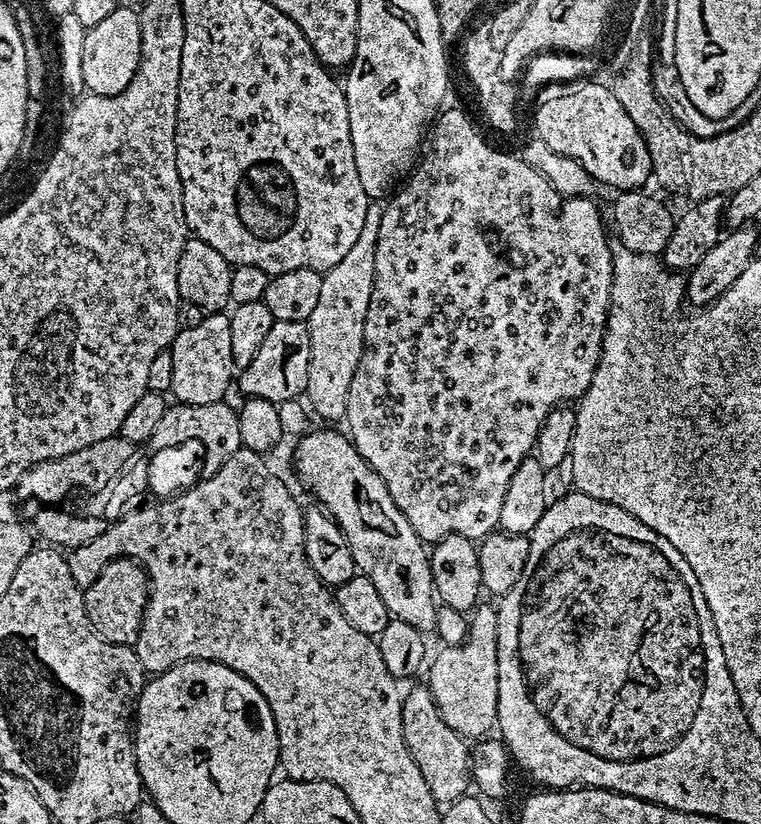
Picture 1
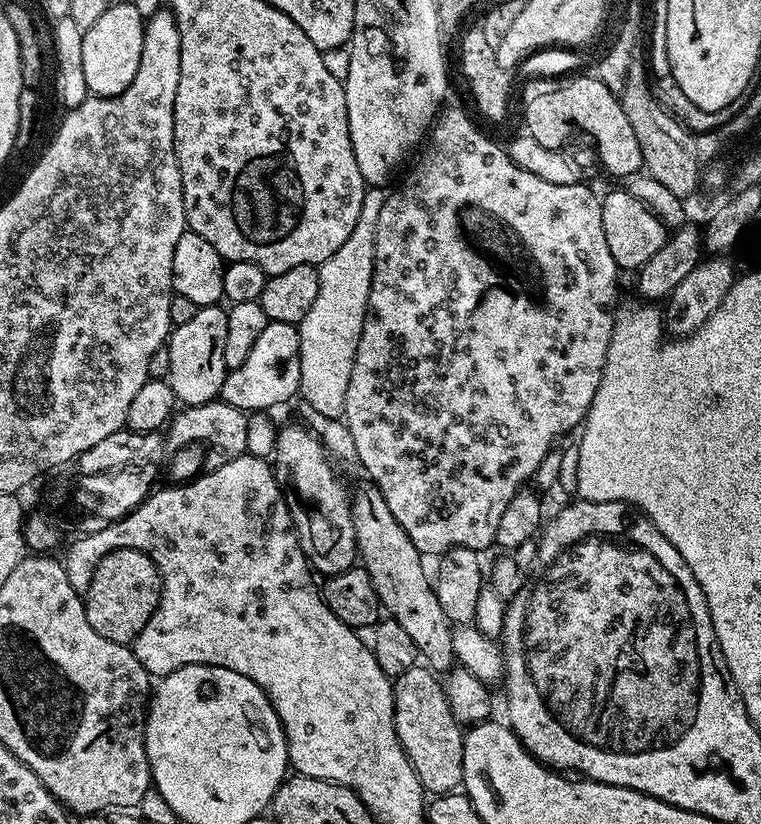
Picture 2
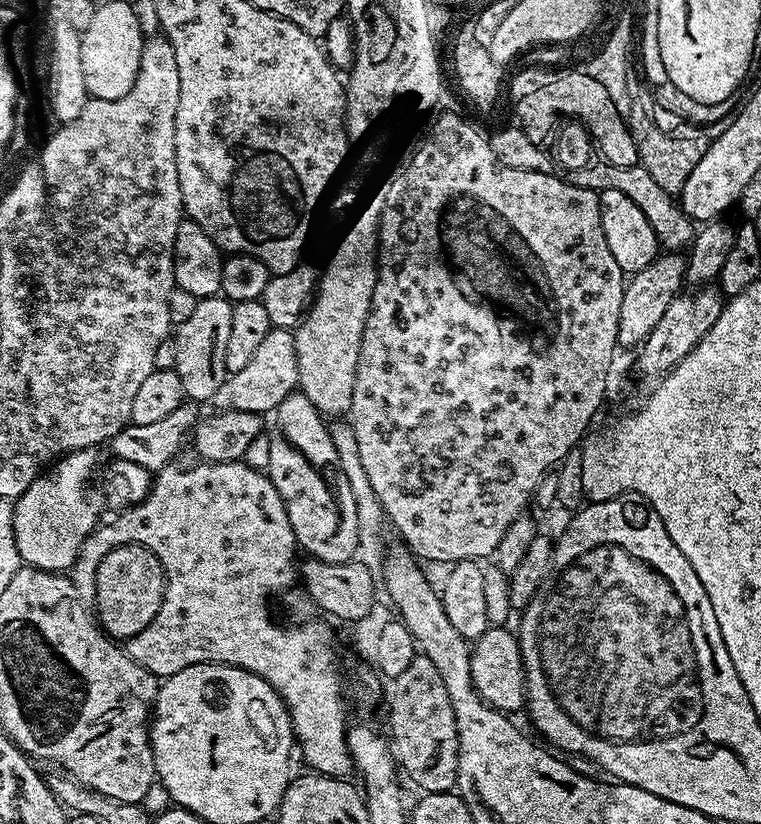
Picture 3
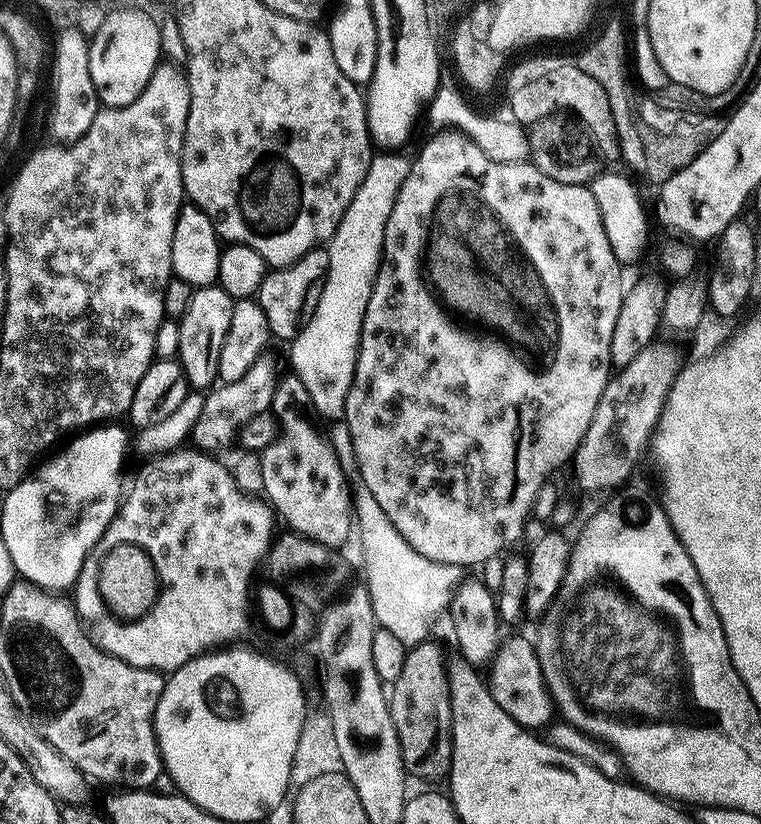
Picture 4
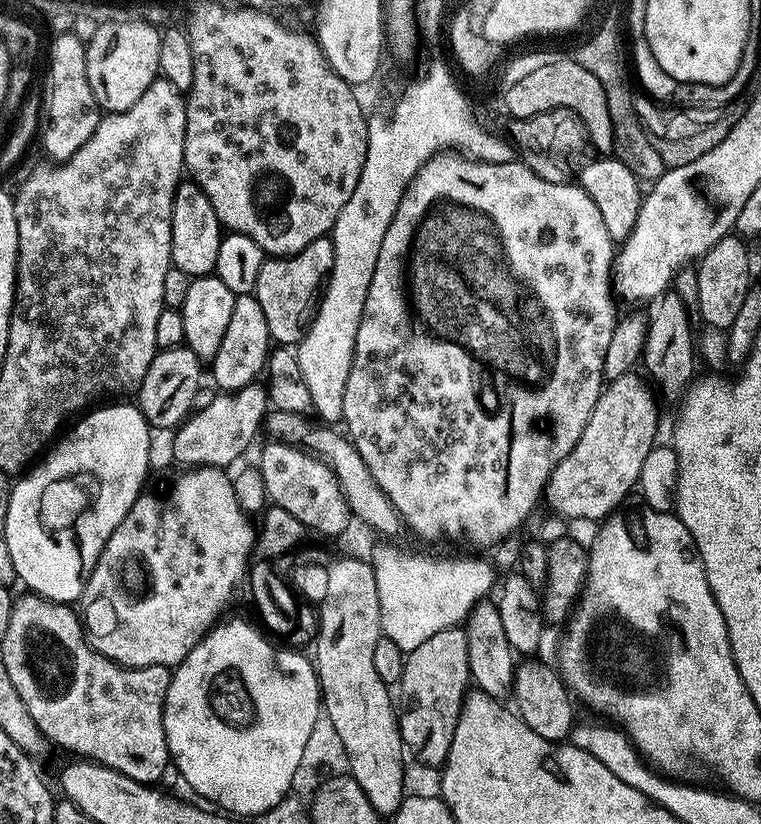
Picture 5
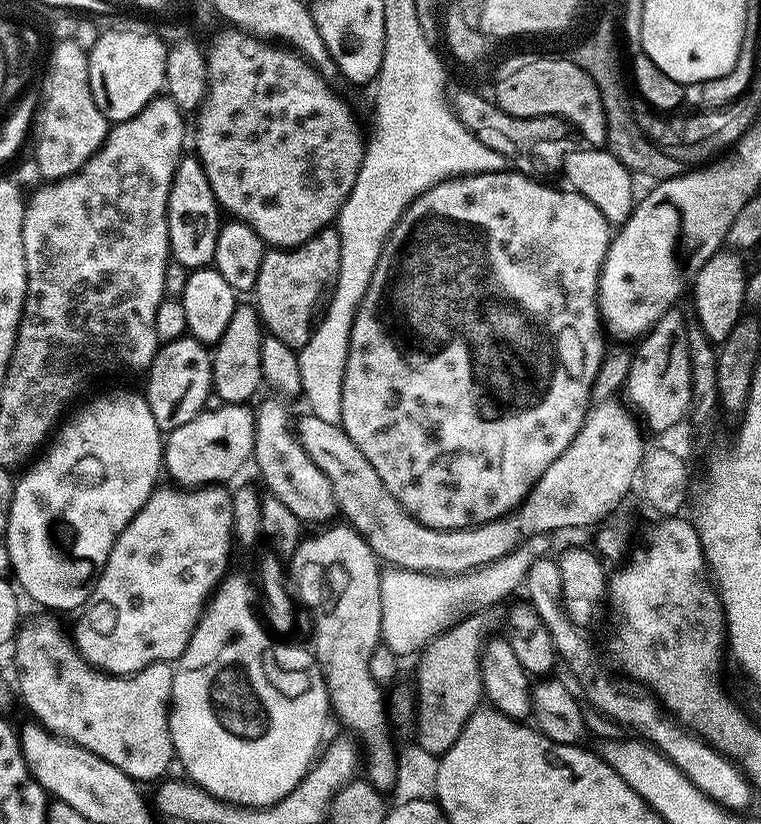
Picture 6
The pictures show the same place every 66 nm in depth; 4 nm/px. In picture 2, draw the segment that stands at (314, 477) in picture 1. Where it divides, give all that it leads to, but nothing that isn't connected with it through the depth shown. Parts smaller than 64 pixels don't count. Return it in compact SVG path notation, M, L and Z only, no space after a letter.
M375 486L367 487L352 492L350 496L359 563L370 574L370 582L374 582L383 611L396 620L410 638L414 638L417 653L428 659L425 660L427 667L437 674L447 673L454 664L453 627L446 614L442 614L442 606L438 606L433 581L429 573L428 576L424 573L422 554L414 542L410 542L406 530L398 526L394 514L390 514L390 506L386 506L382 494Z

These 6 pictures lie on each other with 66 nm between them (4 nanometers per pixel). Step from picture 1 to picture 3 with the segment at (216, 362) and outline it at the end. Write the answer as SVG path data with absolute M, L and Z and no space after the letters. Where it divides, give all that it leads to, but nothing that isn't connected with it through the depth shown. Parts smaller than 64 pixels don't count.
M220 294L200 298L194 314L175 329L176 367L174 370L182 382L182 390L189 401L211 401L218 386L222 386L226 375L224 355L226 354L226 338L230 338L232 305L232 301L224 299Z

